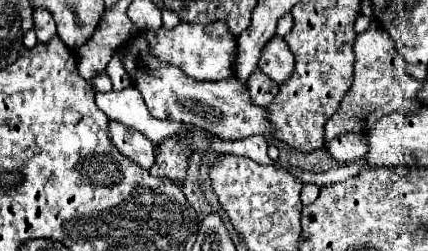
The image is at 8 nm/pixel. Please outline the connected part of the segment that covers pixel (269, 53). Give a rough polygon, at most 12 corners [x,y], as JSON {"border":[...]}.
{"border":[[282,37],[262,49],[258,67],[276,83],[294,73],[294,55]]}

